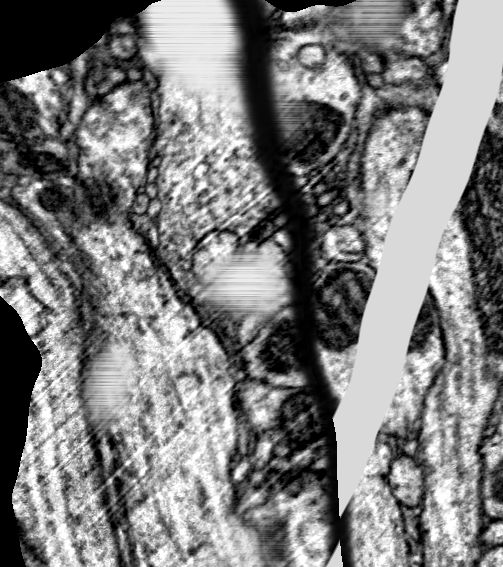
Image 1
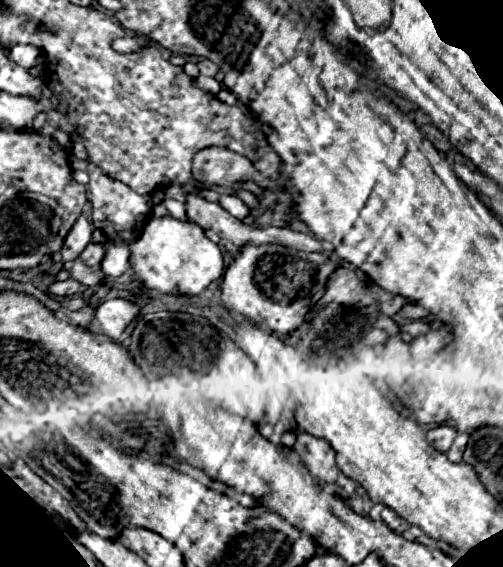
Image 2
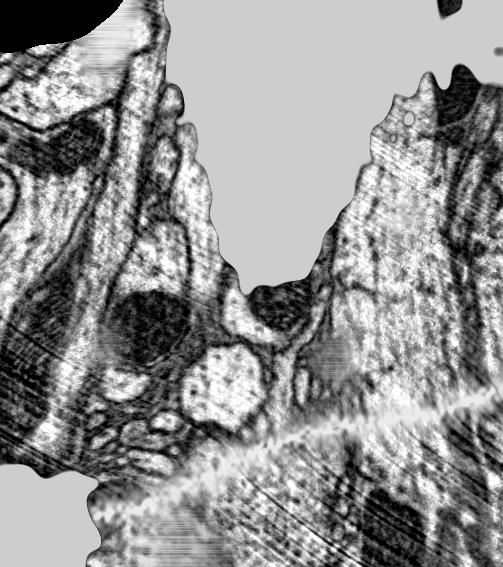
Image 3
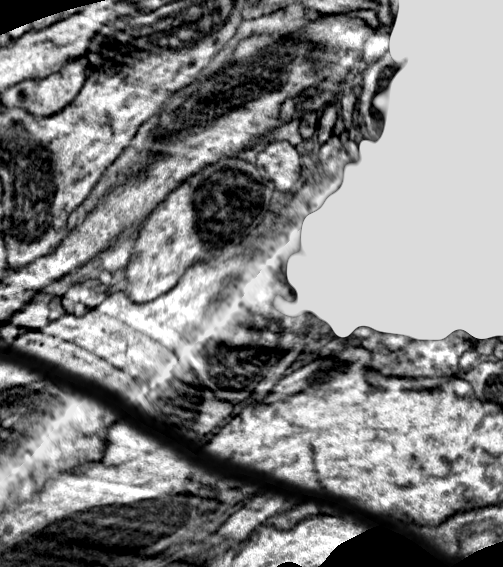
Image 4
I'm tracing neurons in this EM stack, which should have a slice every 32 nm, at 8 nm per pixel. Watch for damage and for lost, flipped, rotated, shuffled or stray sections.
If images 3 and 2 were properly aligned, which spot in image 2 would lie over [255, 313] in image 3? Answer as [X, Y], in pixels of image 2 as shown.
[252, 282]

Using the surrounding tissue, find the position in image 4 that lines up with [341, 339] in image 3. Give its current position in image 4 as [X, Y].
[319, 376]

